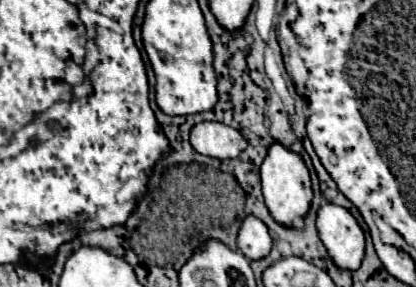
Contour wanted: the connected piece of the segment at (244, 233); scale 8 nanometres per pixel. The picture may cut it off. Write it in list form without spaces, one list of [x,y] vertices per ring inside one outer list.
[[[247,215],[239,227],[239,247],[247,259],[261,259],[271,251],[271,235],[267,225],[255,215]]]

